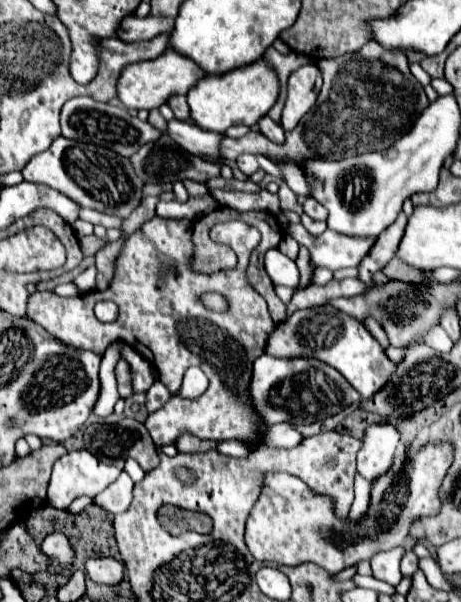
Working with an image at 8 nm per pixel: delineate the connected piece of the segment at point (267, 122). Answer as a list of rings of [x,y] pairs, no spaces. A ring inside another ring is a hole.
[[[263,116],[263,118],[259,120],[259,126],[261,126],[263,136],[267,136],[271,142],[277,142],[277,144],[285,142],[285,132],[283,132],[283,128],[277,126],[269,116]]]

